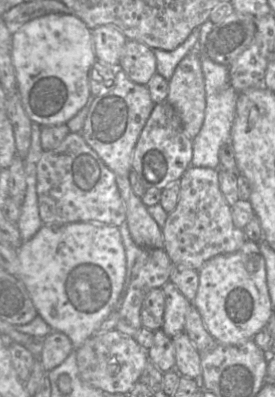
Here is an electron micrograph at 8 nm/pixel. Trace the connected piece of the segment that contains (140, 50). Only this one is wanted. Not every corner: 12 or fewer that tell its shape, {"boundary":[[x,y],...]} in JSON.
{"boundary":[[127,40],[119,68],[147,85],[157,72],[153,50]]}

